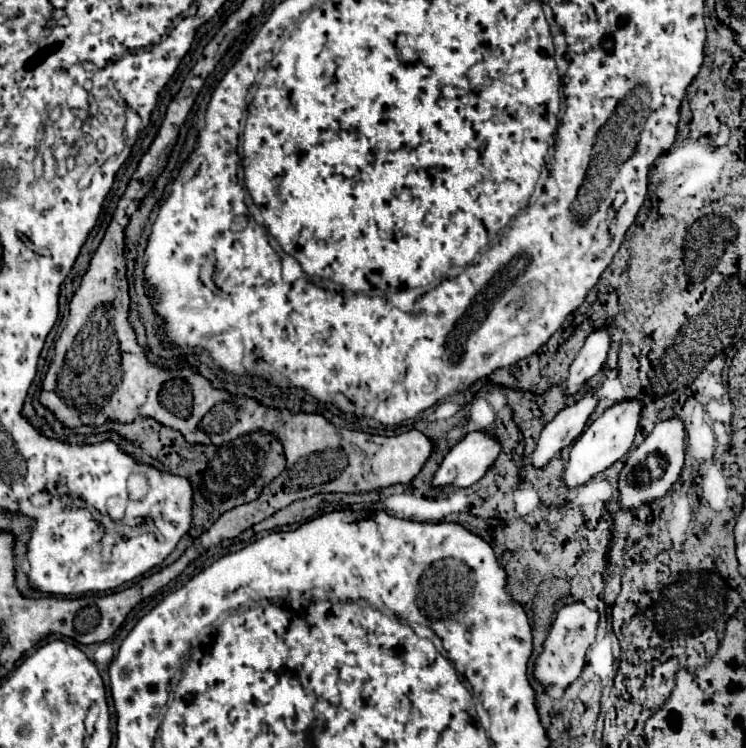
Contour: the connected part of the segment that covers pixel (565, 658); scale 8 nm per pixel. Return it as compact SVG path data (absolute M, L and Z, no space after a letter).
M574 601L570 605L564 605L558 615L556 621L552 623L550 635L544 641L544 651L542 655L536 659L536 669L534 669L534 677L544 683L556 683L560 687L568 687L580 673L584 667L584 655L588 651L588 647L592 645L594 637L596 637L596 627L600 621L600 613L594 607L588 607L584 601Z

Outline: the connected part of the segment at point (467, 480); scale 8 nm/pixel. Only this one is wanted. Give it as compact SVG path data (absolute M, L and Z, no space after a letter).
M472 431L458 441L444 457L440 469L434 475L436 487L470 487L480 481L486 471L498 459L502 447L496 435L486 431Z

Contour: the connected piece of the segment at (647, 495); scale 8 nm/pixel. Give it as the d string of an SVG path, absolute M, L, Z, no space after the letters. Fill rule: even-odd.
M680 417L666 419L654 427L654 431L644 439L642 445L638 445L632 455L626 461L626 467L620 475L620 503L628 509L638 507L644 501L654 501L662 497L672 483L678 479L686 455L686 427ZM654 457L660 457L660 465L654 465Z

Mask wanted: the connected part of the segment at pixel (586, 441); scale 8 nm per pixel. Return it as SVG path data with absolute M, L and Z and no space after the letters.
M624 399L624 401L608 407L596 421L592 421L592 425L586 427L586 431L576 439L576 443L570 451L570 461L564 469L566 485L570 485L570 487L582 485L590 477L608 469L614 461L622 459L634 443L638 423L640 423L640 411L642 411L642 401L640 399Z

